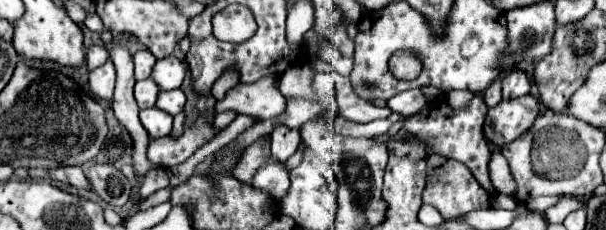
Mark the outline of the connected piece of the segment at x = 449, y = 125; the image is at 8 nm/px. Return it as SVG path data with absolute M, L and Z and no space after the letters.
M474 97L470 101L470 107L466 111L454 111L450 109L448 105L428 105L424 111L416 113L414 117L406 119L404 121L404 129L408 129L410 133L416 133L420 135L432 149L432 153L438 153L442 157L448 157L448 159L456 159L460 163L464 163L472 173L474 177L478 179L478 183L488 191L488 193L496 193L496 189L492 187L490 183L490 177L488 177L488 157L490 157L490 149L484 141L484 135L482 135L482 123L484 123L484 117L486 117L486 103L482 97Z

